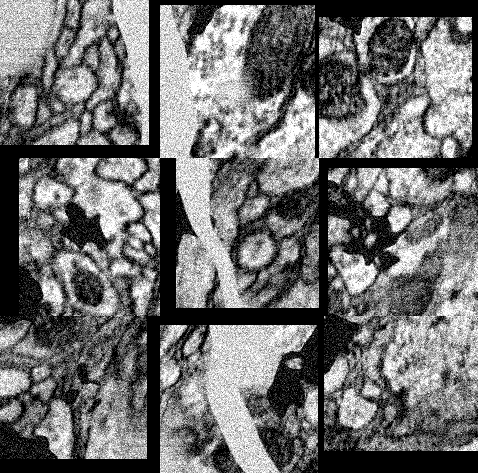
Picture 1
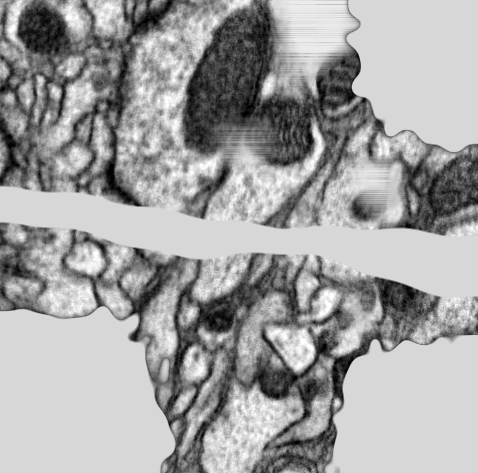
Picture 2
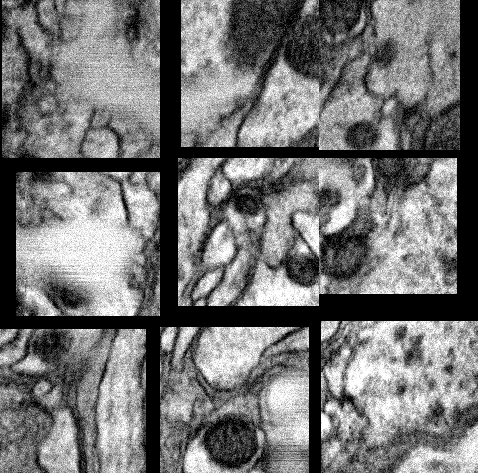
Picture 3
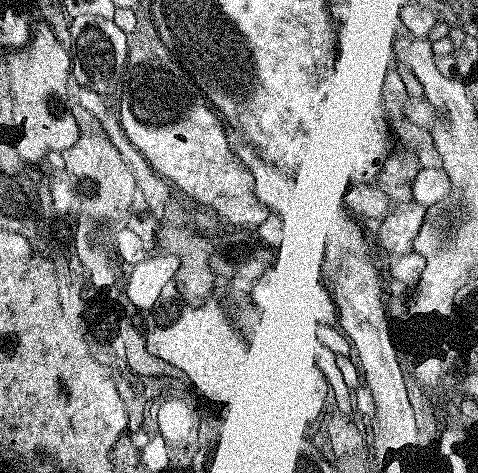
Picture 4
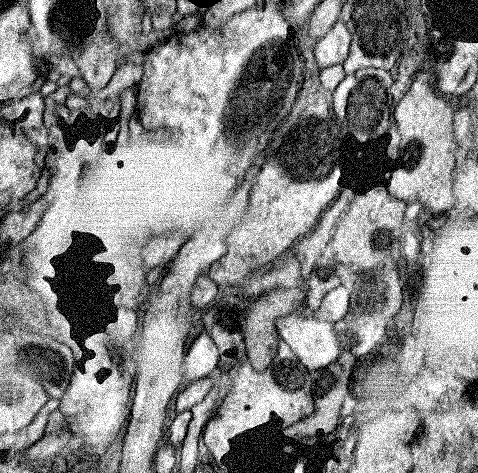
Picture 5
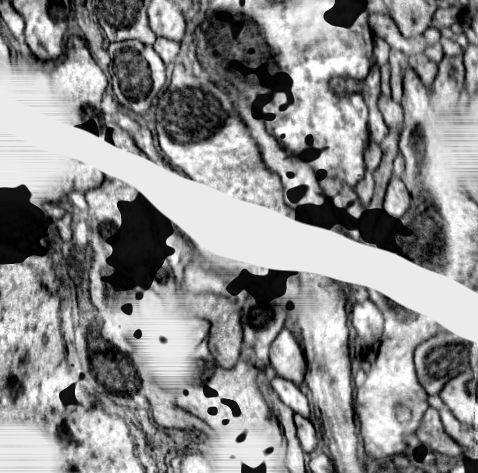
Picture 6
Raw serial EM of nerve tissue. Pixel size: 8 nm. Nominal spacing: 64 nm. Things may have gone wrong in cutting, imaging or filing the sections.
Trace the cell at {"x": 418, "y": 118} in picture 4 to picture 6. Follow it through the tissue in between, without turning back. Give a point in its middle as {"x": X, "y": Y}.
{"x": 391, "y": 114}

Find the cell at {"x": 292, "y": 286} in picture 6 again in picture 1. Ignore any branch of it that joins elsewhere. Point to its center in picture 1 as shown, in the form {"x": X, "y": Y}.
{"x": 254, "y": 209}

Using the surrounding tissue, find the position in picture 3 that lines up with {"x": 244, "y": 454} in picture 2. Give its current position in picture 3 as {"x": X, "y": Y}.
{"x": 240, "y": 359}

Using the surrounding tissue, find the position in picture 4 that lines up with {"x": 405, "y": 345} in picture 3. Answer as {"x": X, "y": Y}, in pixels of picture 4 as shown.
{"x": 71, "y": 385}

